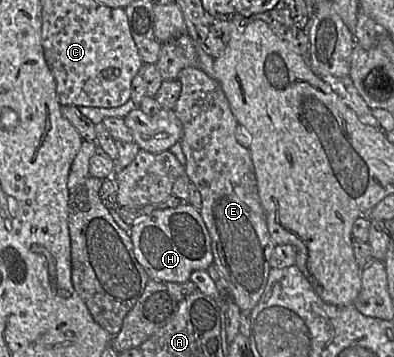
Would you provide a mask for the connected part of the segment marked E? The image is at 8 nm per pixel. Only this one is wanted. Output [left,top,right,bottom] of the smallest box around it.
[174,67,276,313]

